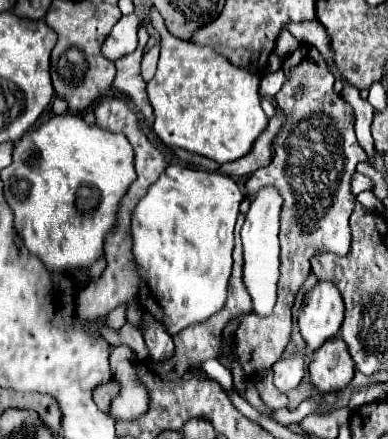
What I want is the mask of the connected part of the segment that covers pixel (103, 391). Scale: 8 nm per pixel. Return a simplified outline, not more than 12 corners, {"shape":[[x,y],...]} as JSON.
{"shape":[[115,381],[99,385],[93,391],[99,407],[109,407],[117,395]]}

